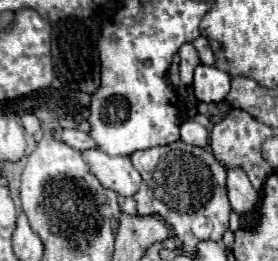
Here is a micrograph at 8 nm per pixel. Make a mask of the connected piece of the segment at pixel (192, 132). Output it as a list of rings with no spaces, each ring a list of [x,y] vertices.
[[[186,121],[186,123],[182,123],[182,127],[180,127],[180,137],[182,137],[182,141],[188,143],[188,145],[206,147],[210,133],[208,133],[208,129],[202,127],[200,123],[196,123],[196,121]]]

